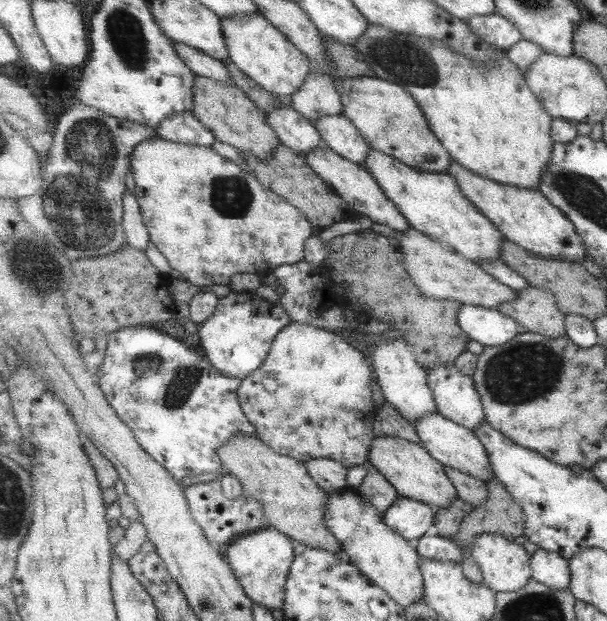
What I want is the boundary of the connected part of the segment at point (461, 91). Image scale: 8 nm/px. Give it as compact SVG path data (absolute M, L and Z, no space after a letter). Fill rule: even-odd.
M369 23L368 28L367 34L359 38L354 47L361 52L361 56L365 56L367 64L379 78L406 88L417 99L432 131L453 159L485 178L521 188L538 189L543 170L552 160L556 144L551 134L554 118L528 85L526 75L505 52L485 66L465 54L459 54L445 42L399 34L373 23Z

